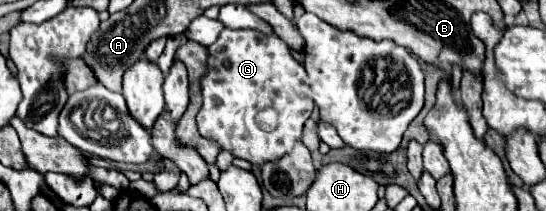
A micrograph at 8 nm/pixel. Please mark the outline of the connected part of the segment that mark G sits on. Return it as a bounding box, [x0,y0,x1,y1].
[198,30,314,164]

